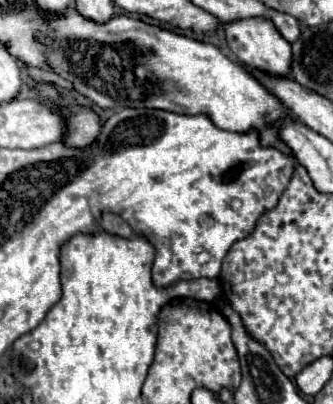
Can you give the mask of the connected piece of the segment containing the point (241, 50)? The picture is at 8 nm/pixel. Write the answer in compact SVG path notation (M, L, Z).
M242 19L238 23L226 23L226 41L234 57L244 63L246 67L266 73L270 77L290 77L290 63L292 63L292 49L282 35L278 35L276 27L266 19Z

